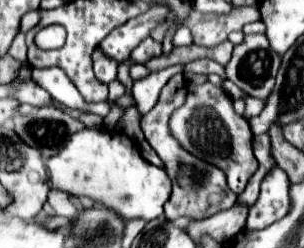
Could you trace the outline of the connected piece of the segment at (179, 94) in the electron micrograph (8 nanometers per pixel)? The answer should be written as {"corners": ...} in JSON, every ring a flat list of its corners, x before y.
{"corners":[[179,73,167,81,167,85,163,87,163,91,159,95,157,105,149,111,149,115,145,115,141,119,141,129,145,133,145,139,157,151,157,155,163,159,165,171,173,181,173,193,169,197,169,201,165,203,165,217,169,221,173,221,181,215,191,217,191,219,207,219,219,211,233,207,237,201,237,195,227,187,225,173,221,169,217,169,215,165,209,165,201,159,195,159,171,135,169,117,177,107,181,107,185,103,185,97,187,97,187,83,185,83,184,75]]}

